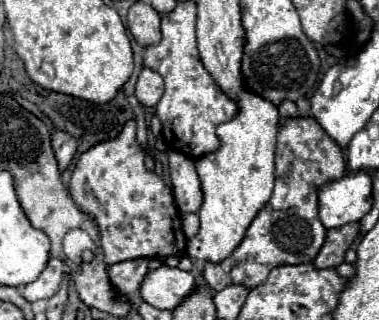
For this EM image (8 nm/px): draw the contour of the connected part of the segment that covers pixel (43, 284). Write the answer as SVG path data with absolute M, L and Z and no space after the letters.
M50 258L48 266L38 276L38 280L34 280L34 282L30 282L22 288L22 296L28 302L36 302L36 300L42 300L42 298L52 298L60 288L62 274L64 274L62 262L58 258Z

